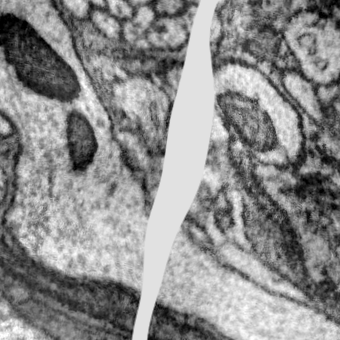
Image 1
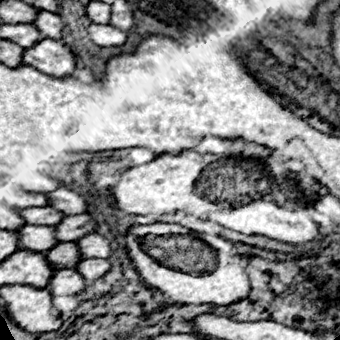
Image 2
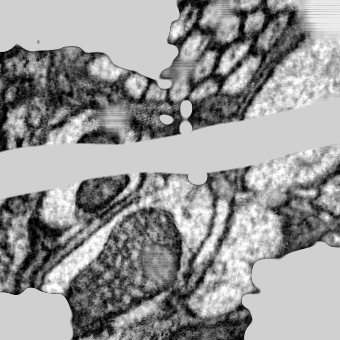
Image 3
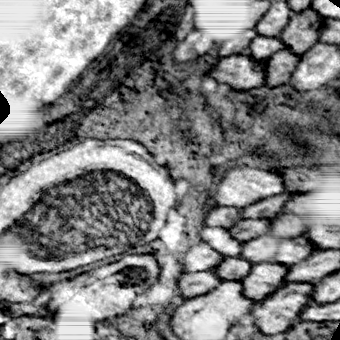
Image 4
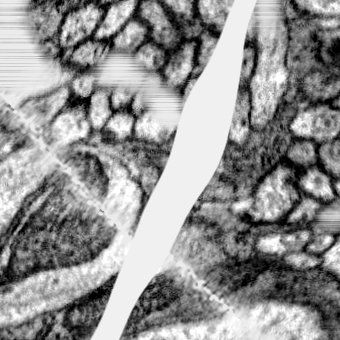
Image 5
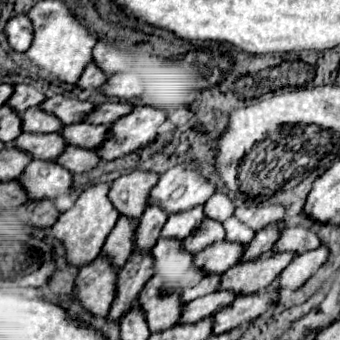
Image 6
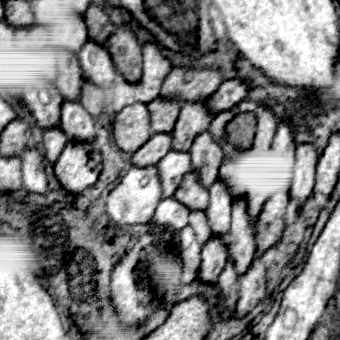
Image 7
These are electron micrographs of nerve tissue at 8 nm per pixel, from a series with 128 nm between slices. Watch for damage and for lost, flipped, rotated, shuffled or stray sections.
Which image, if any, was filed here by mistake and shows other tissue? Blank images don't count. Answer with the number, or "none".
none

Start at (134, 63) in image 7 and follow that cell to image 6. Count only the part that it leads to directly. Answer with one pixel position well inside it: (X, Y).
(42, 214)

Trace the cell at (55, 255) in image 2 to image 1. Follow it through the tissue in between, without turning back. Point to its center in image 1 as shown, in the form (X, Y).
(170, 2)

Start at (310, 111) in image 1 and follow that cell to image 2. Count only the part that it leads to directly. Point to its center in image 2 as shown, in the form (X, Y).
(265, 336)

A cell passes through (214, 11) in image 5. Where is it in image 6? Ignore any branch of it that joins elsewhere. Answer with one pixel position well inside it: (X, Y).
(94, 287)

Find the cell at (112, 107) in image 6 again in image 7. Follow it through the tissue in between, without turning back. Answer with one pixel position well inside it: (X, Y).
(53, 138)

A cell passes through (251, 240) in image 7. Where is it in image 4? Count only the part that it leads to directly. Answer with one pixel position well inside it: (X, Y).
(264, 277)

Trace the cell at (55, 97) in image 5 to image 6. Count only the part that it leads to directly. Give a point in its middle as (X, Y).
(297, 239)

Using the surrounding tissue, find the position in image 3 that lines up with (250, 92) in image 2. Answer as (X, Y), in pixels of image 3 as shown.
(216, 318)

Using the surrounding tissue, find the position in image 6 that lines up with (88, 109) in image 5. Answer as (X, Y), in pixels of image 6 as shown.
(231, 246)

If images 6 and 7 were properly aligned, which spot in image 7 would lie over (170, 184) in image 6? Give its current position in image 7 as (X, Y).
(144, 155)

